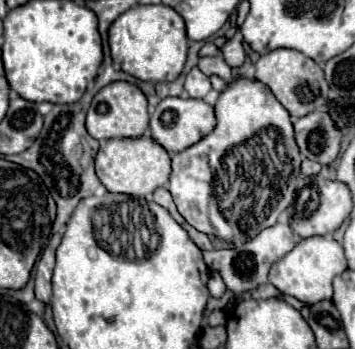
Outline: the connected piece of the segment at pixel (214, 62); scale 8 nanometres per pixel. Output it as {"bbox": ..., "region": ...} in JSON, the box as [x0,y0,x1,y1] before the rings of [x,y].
{"bbox":[197,56,233,84],"region":[[[205,56],[205,58],[199,58],[199,64],[197,66],[199,66],[199,70],[205,76],[219,76],[227,84],[233,82],[233,72],[231,72],[231,68],[225,64],[225,60],[221,56]]]}

